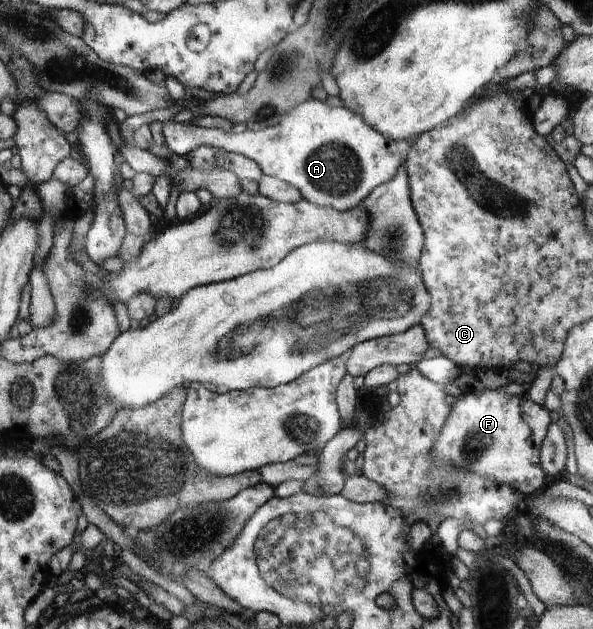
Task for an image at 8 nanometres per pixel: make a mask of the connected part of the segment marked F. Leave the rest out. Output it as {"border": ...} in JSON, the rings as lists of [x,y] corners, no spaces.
{"border":[[[506,390],[461,392],[450,410],[449,418],[446,418],[434,452],[452,466],[513,487],[527,500],[539,494],[549,479],[541,466],[541,448],[550,425],[548,409],[544,405],[506,394]]]}

